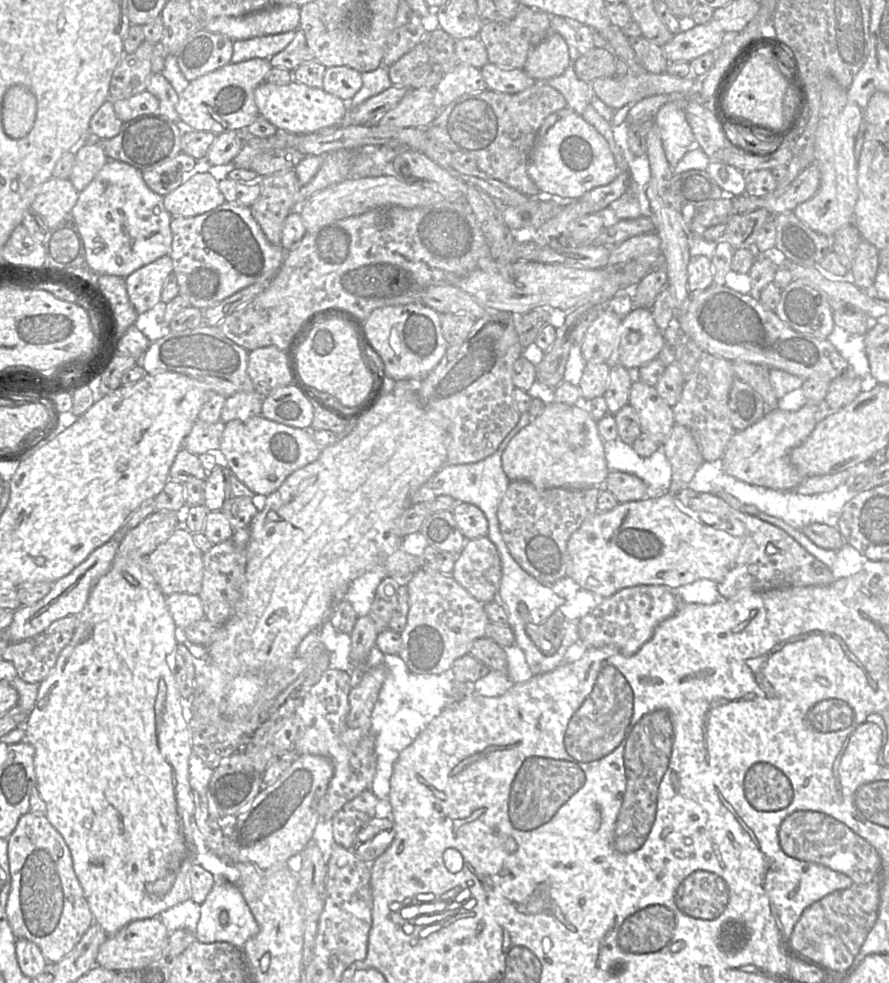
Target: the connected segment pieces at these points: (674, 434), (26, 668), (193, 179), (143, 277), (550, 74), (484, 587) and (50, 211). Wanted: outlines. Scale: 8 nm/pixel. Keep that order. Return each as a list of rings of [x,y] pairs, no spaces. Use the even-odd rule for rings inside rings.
[[[675,424],[661,446],[672,467],[672,486],[668,494],[677,493],[687,487],[704,462],[699,445],[688,428]]]
[[[78,615],[60,618],[42,633],[10,643],[1,658],[14,665],[20,679],[39,684],[48,676],[59,654],[70,642],[78,620]]]
[[[215,169],[194,171],[179,187],[164,196],[164,207],[172,217],[196,217],[226,200],[219,189],[221,174]]]
[[[166,255],[125,278],[129,301],[138,315],[161,302],[163,287],[172,272],[172,259]]]
[[[550,33],[529,54],[524,71],[536,81],[560,76],[570,65],[569,49],[564,38]]]
[[[487,536],[466,541],[451,577],[482,604],[494,601],[502,567],[498,550]]]
[[[51,177],[40,187],[30,209],[39,213],[52,229],[71,212],[78,195],[69,179]]]

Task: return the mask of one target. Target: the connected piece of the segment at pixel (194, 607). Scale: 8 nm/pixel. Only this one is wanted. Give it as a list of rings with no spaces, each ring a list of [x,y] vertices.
[[[172,593],[166,596],[166,604],[179,630],[205,617],[203,604],[198,595]]]

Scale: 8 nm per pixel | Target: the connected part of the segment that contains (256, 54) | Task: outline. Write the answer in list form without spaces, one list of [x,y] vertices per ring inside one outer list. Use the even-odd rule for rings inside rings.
[[[296,30],[279,34],[257,36],[243,40],[233,40],[232,63],[251,58],[269,59],[284,50],[296,36]]]

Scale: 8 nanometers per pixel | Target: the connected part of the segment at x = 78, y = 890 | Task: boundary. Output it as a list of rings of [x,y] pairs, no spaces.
[[[27,812],[8,840],[11,876],[6,904],[8,922],[17,938],[36,944],[47,963],[58,963],[93,924],[82,886],[73,868],[70,850],[61,834],[43,814]]]

